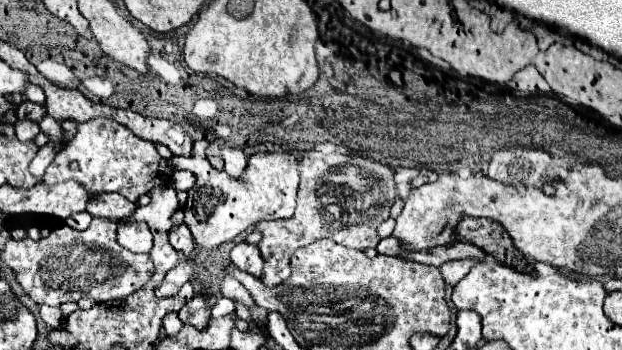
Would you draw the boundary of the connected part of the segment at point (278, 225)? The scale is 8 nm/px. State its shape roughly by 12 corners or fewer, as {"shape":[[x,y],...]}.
{"shape":[[303,151],[291,219],[261,221],[261,281],[281,285],[295,249],[375,247],[393,171]]}

